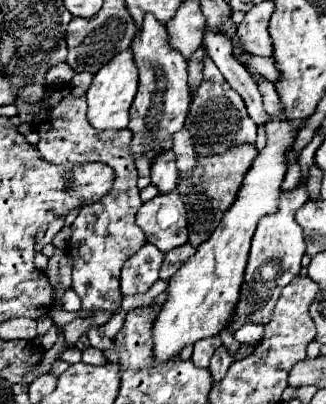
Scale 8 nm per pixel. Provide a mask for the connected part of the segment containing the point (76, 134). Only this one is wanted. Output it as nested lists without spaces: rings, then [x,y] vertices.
[[[72,86],[66,88],[44,88],[40,108],[34,114],[34,130],[40,136],[40,142],[34,146],[40,156],[48,162],[62,164],[69,176],[76,164],[104,162],[114,168],[114,186],[100,200],[100,210],[96,204],[84,206],[76,220],[72,222],[72,236],[68,240],[68,254],[74,262],[72,268],[72,290],[80,296],[84,312],[110,312],[110,320],[98,326],[100,334],[114,338],[116,332],[124,326],[126,312],[120,308],[120,268],[122,264],[146,242],[146,236],[134,224],[134,216],[142,206],[140,190],[136,186],[138,170],[134,166],[134,156],[128,150],[130,130],[96,130],[86,120],[86,96],[72,92]]]

